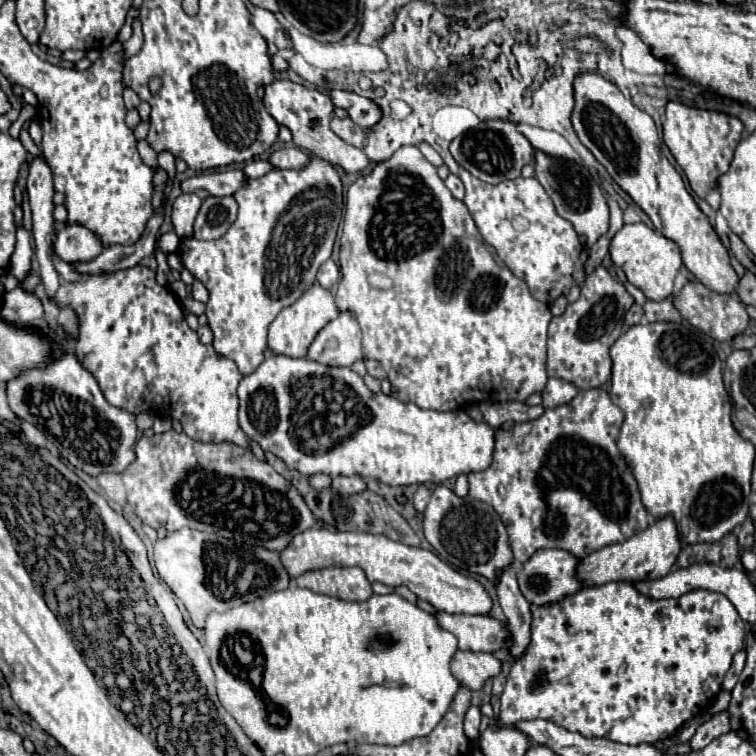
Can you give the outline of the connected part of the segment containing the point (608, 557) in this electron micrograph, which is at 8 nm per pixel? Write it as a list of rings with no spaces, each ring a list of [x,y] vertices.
[[[664,517],[654,521],[652,527],[646,527],[644,531],[632,535],[630,539],[608,545],[604,549],[598,549],[590,555],[586,555],[580,561],[580,569],[576,569],[576,577],[584,581],[584,587],[588,585],[604,585],[610,581],[648,581],[648,577],[664,577],[664,573],[670,571],[676,557],[680,553],[680,541],[676,523],[672,517]]]

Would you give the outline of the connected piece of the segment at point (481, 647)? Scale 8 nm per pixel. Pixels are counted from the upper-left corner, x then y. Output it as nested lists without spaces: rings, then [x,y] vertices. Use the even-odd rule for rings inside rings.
[[[438,611],[434,617],[442,629],[448,629],[458,639],[460,649],[492,653],[508,639],[506,625],[488,615],[450,615]]]

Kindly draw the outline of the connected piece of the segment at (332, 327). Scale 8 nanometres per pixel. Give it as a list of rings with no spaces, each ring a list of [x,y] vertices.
[[[346,311],[340,313],[316,335],[306,357],[322,365],[350,367],[352,363],[364,359],[360,341],[360,327],[352,313]]]

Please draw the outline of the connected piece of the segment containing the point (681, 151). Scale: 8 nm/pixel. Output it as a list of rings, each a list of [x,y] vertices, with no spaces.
[[[668,101],[666,105],[666,119],[662,123],[664,143],[668,145],[670,153],[682,167],[688,177],[690,187],[696,195],[704,197],[710,187],[716,187],[716,181],[722,173],[728,171],[736,145],[742,139],[742,121],[728,113],[720,111],[706,111],[698,107],[688,107],[678,101]]]

